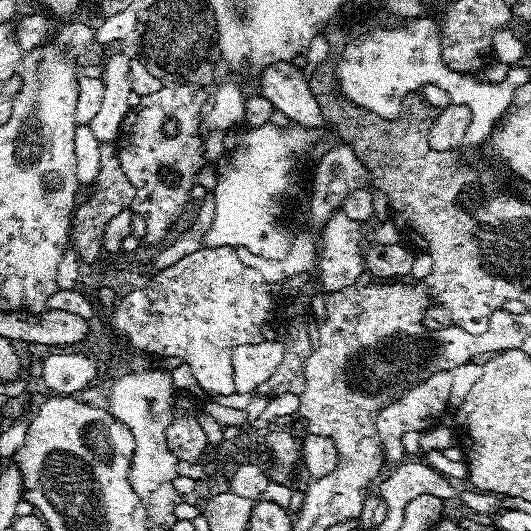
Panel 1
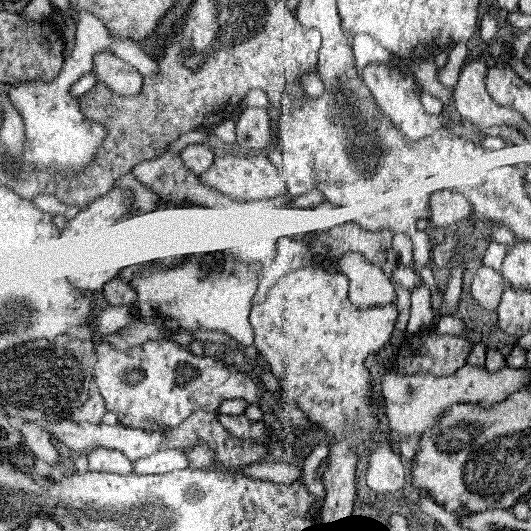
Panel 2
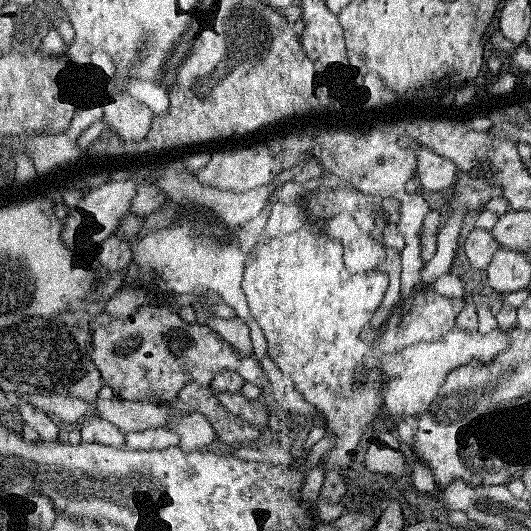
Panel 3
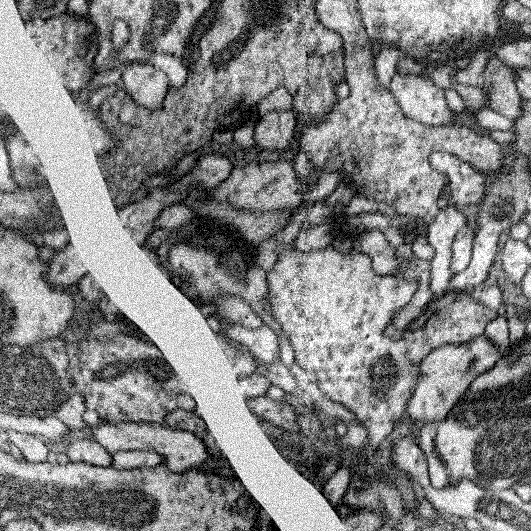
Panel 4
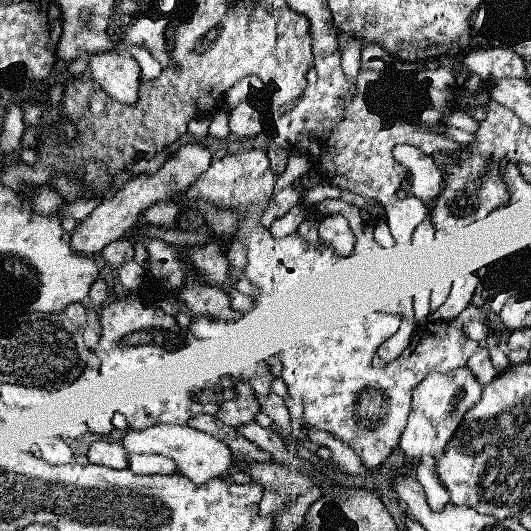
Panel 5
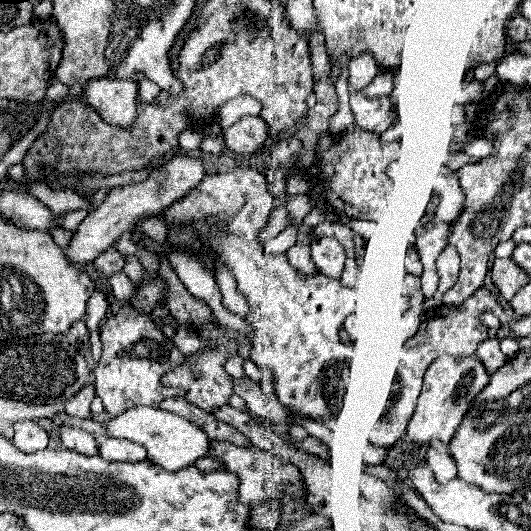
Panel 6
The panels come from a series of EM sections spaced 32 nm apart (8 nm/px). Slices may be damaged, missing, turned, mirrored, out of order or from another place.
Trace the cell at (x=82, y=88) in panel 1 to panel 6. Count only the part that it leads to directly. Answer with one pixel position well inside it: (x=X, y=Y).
(x=82, y=442)

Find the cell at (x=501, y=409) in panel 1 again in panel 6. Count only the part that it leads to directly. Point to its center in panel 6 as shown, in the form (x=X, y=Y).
(x=394, y=17)

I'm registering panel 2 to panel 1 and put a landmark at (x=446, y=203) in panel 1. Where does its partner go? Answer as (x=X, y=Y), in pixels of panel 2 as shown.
(x=194, y=78)

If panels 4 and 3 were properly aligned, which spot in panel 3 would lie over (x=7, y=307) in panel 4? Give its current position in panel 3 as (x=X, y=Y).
(x=33, y=275)

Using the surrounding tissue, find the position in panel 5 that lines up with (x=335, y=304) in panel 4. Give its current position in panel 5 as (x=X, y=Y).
(x=326, y=339)

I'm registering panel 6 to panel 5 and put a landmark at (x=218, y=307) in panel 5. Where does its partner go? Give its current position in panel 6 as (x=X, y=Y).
(x=202, y=320)

